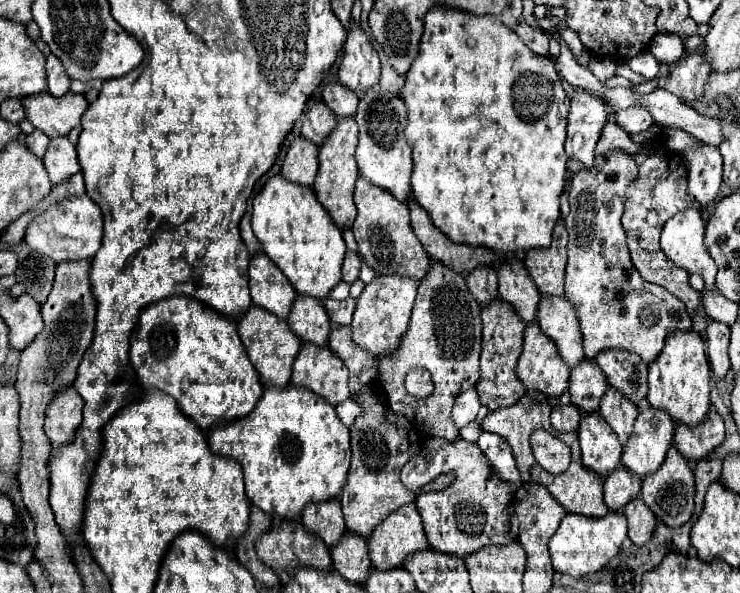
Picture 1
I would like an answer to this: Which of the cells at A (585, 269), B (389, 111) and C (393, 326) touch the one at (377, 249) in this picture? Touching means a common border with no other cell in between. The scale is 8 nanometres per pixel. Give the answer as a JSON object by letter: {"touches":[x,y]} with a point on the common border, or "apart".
{"A":"apart","B":{"touches":[382,188]},"C":{"touches":[398,275]}}

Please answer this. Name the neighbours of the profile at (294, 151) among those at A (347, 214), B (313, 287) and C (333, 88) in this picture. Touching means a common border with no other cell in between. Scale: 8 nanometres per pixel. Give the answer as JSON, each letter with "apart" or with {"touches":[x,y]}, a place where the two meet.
{"A":{"touches":[318,166]},"B":{"touches":[294,181]},"C":"apart"}

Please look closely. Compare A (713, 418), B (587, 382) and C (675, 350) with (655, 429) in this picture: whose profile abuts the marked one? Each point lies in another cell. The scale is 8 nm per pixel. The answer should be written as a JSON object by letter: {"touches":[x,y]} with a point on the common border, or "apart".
{"A":{"touches":[673,433]},"B":"apart","C":{"touches":[662,410]}}

